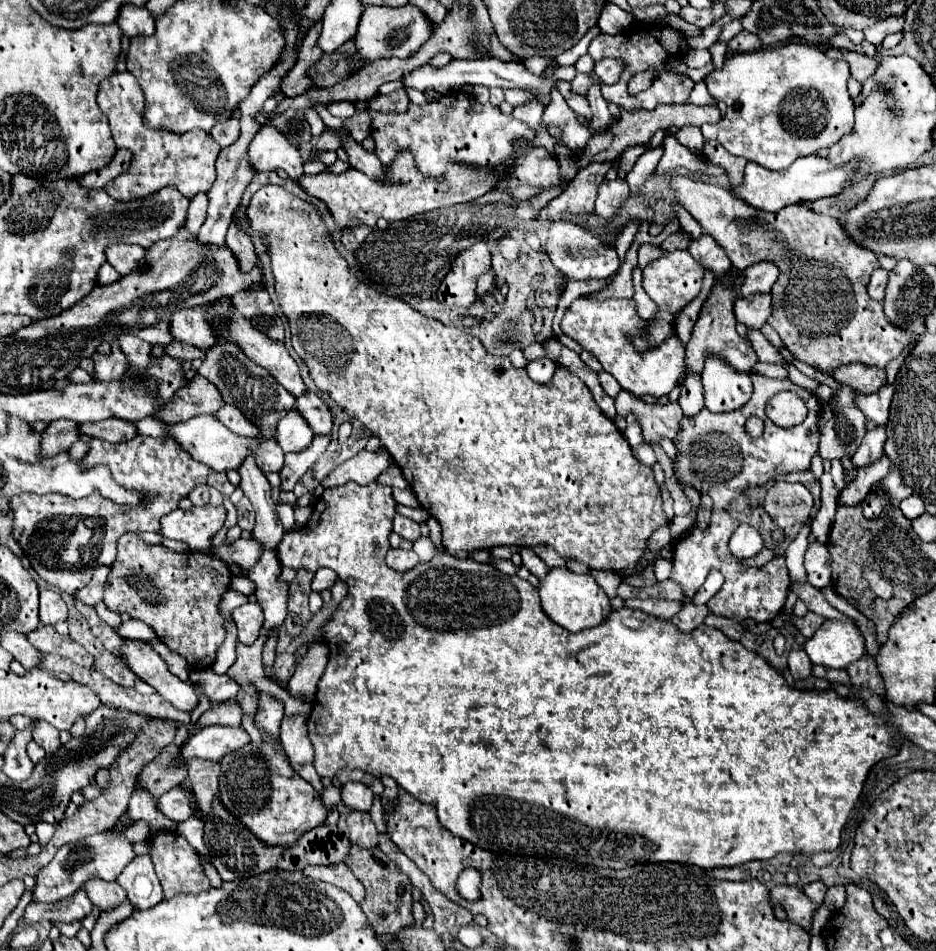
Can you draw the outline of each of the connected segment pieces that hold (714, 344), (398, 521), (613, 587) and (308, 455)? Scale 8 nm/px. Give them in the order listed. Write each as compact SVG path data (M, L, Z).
M731 269L729 275L721 281L715 281L713 289L711 289L711 295L707 299L707 303L703 305L701 313L699 313L699 319L693 327L693 333L691 333L691 341L687 343L687 357L685 357L685 363L687 363L687 373L695 371L695 373L701 373L703 369L703 351L709 351L709 353L717 353L721 359L725 359L729 365L733 365L735 369L739 371L745 371L749 373L753 369L753 365L757 363L757 353L753 351L753 347L743 341L735 329L735 315L733 315L733 301L737 297L737 283L739 283L739 273L737 269Z
M395 515L395 519L393 519L393 531L399 533L401 537L409 539L409 541L415 541L421 535L419 533L419 523L415 523L413 519L403 517L403 515Z
M591 571L591 575L597 579L597 583L603 587L603 591L613 599L617 597L617 587L619 587L619 577L613 571Z
M323 435L323 437L315 437L311 447L307 447L307 451L299 453L299 455L289 455L285 457L285 465L279 473L281 477L281 491L293 491L295 483L303 477L303 473L325 453L327 445L331 441L331 435Z

